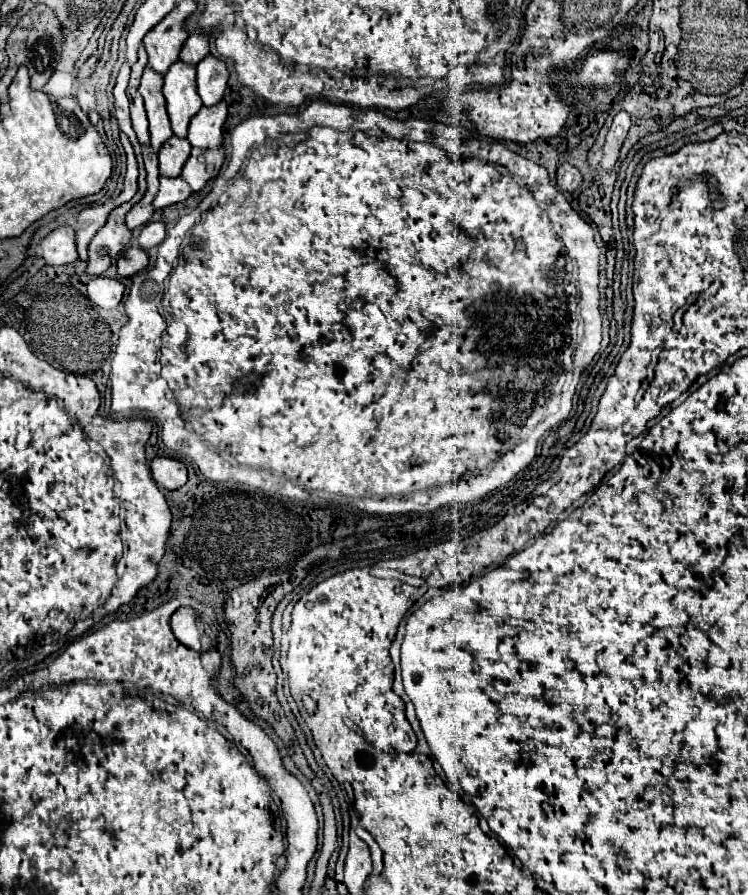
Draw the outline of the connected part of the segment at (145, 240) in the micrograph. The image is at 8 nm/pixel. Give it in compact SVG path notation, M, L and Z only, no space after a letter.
M149 222L141 230L141 234L137 238L137 246L147 252L149 248L161 244L163 238L165 238L165 224L163 222Z

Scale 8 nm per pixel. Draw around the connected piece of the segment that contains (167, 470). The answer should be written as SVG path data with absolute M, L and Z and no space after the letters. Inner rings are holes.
M155 458L151 462L151 472L153 472L153 480L167 490L177 490L187 482L185 464L173 458Z

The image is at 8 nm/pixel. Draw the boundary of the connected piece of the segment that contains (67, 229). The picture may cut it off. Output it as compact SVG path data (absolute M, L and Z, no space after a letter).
M61 226L49 232L41 242L41 256L47 264L69 264L75 262L77 250L75 250L75 234L71 226Z

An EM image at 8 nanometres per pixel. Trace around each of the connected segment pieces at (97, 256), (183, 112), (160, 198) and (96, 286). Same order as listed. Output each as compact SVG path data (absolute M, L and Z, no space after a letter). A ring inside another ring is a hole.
M141 154L137 160L139 160L139 190L135 192L135 196L129 202L125 202L109 212L105 226L101 226L101 230L93 236L93 240L89 244L87 270L103 270L105 272L131 240L131 230L125 226L125 214L145 194L145 168L143 168Z
M175 62L165 74L163 96L167 100L167 114L177 138L187 138L191 118L201 110L203 102L195 88L195 66Z
M161 176L161 186L159 186L159 192L153 200L153 208L159 210L159 208L177 204L177 202L183 202L189 194L191 194L189 184L183 178L179 178L179 176L177 178Z
M93 278L87 284L87 294L89 300L105 310L115 310L123 298L123 284L119 280L111 280L111 278Z

